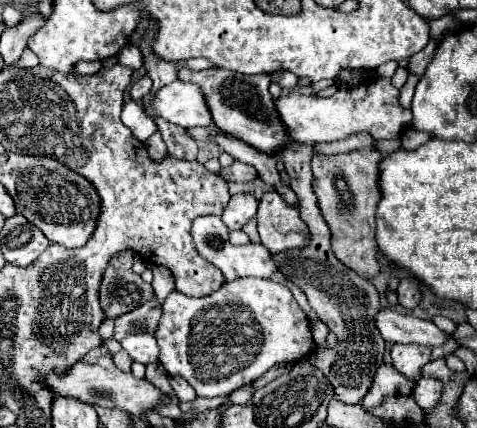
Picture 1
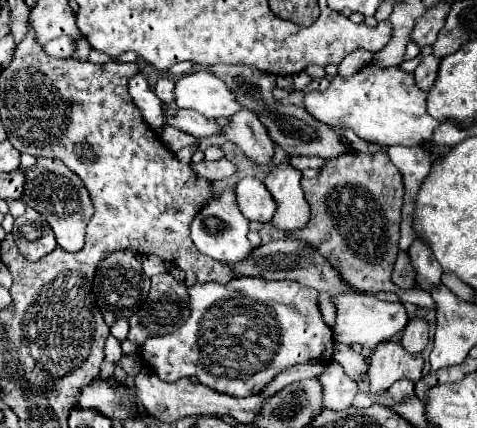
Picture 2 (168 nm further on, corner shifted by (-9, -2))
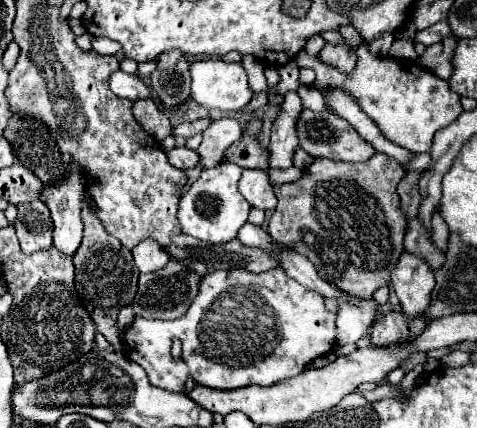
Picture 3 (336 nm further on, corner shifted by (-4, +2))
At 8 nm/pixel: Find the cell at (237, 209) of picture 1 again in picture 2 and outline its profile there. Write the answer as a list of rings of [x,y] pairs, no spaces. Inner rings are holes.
[[[253,177],[243,179],[235,187],[235,193],[237,193],[237,205],[249,221],[267,223],[273,217],[275,201],[271,193],[267,191],[267,187],[263,185],[263,181],[253,179]]]

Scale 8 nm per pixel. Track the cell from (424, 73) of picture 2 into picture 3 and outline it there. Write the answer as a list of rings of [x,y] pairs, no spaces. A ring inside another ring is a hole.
[[[444,37],[440,43],[430,45],[426,53],[418,59],[422,67],[428,71],[434,71],[434,75],[448,79],[452,75],[452,57],[456,49],[456,39],[454,37]]]

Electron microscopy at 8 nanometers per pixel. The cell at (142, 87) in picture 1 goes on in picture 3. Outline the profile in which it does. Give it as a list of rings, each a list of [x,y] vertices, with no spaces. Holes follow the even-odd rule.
[[[166,51],[158,55],[156,69],[150,73],[150,89],[166,107],[190,101],[190,61],[182,51]]]

